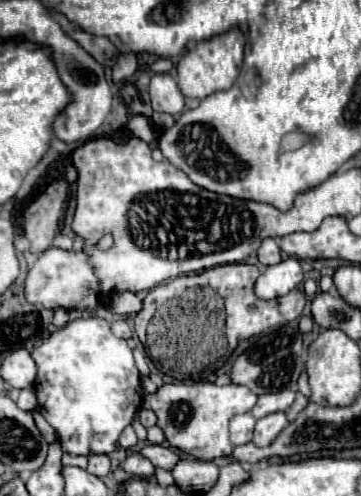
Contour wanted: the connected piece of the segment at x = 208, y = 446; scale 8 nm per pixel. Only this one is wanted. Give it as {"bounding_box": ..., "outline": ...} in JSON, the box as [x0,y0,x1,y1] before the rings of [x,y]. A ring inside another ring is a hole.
{"bounding_box":[143,382,257,461],"outline":[[[189,382],[163,385],[155,395],[143,397],[143,407],[157,413],[157,425],[165,431],[165,439],[173,449],[179,449],[195,459],[211,461],[217,457],[229,457],[233,445],[229,441],[227,421],[237,413],[247,413],[257,403],[257,395],[243,385],[215,385],[212,382]]]}

